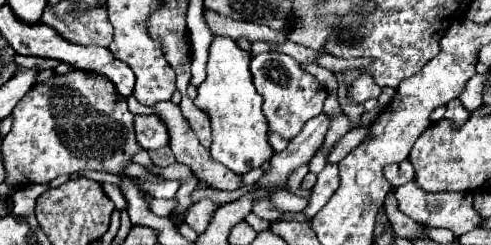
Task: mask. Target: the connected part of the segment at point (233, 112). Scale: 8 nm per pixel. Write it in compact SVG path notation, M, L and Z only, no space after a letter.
M215 35L209 47L207 79L199 85L199 95L195 99L195 105L199 109L209 111L213 129L211 157L239 175L261 167L273 157L273 147L267 141L267 121L261 111L263 99L255 93L249 61L249 53L239 49L233 39Z

